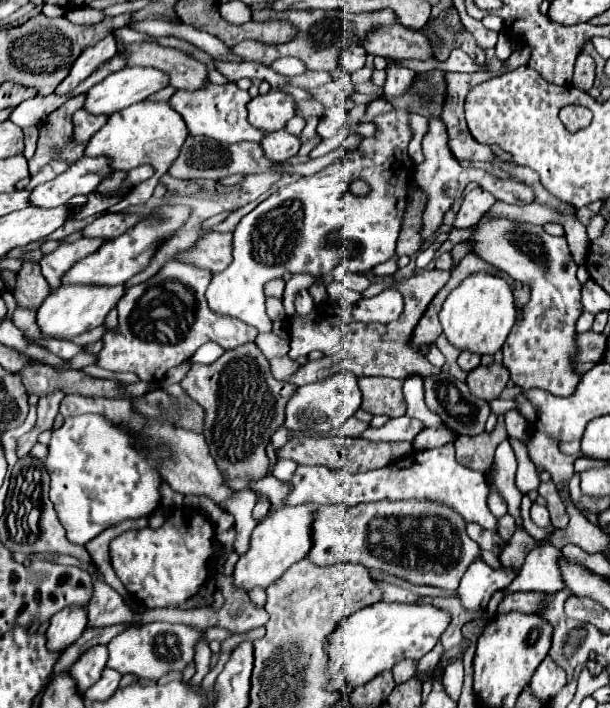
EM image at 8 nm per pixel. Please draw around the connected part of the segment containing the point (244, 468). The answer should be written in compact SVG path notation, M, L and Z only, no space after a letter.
M244 343L226 351L210 365L194 363L182 379L182 387L206 409L204 437L210 443L214 461L226 473L230 487L250 489L252 481L266 477L266 445L270 443L274 431L284 423L284 407L296 385L276 381L270 361L258 345Z

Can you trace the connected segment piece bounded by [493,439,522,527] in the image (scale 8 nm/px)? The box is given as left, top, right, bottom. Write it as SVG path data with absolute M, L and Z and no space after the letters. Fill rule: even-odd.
M502 441L495 450L493 459L494 485L498 487L500 497L508 505L508 513L516 519L516 523L522 527L522 515L520 515L520 501L522 501L522 491L516 487L516 455L512 451L510 441Z

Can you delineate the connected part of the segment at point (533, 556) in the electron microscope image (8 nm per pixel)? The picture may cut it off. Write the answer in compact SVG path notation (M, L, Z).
M542 545L528 553L526 563L518 577L508 585L506 593L510 591L540 591L550 593L564 587L560 567L558 567L560 549L554 545Z

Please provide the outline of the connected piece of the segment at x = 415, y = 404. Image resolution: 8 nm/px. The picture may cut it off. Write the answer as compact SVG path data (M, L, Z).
M412 375L404 381L402 385L402 393L404 393L404 401L406 401L406 415L416 418L424 423L424 427L436 427L436 429L450 429L442 419L438 419L438 415L434 415L426 403L424 403L424 395L422 395L422 377Z

